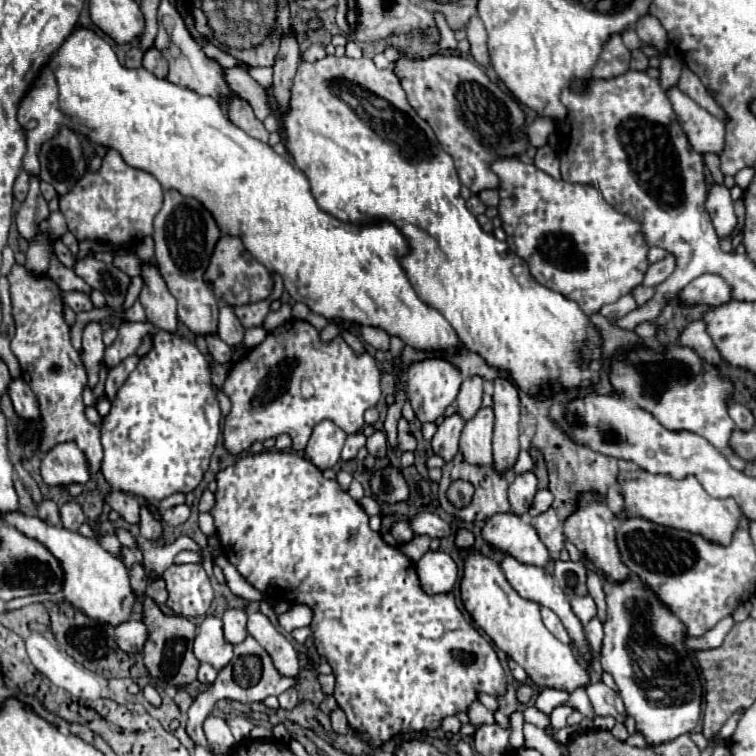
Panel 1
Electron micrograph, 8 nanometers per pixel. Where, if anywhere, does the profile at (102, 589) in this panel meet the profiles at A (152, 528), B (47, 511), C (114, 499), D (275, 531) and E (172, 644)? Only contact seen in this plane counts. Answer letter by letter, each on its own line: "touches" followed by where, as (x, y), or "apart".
A: apart
B: touches (47, 523)
C: apart
D: apart
E: touches (131, 584)

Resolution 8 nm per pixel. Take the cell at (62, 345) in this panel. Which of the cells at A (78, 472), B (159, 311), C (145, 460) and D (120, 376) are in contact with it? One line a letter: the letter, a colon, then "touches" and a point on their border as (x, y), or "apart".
A: touches (77, 447)
B: apart
C: touches (102, 447)
D: apart

